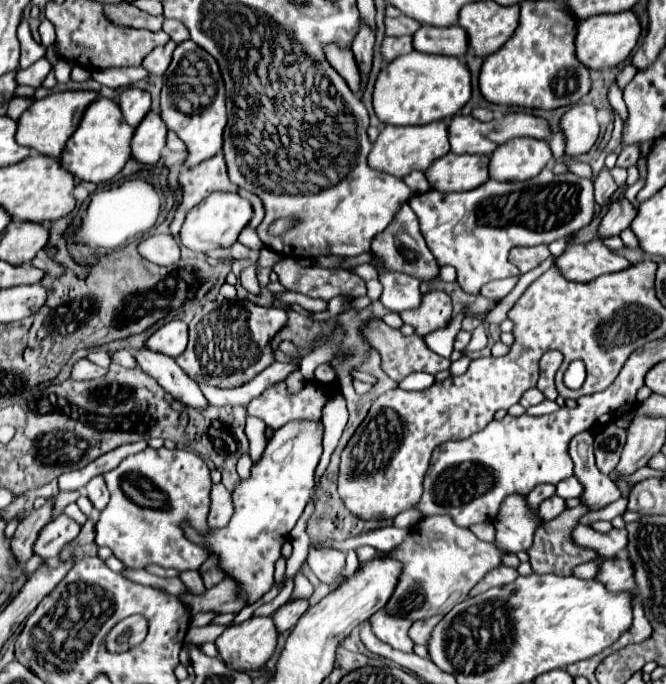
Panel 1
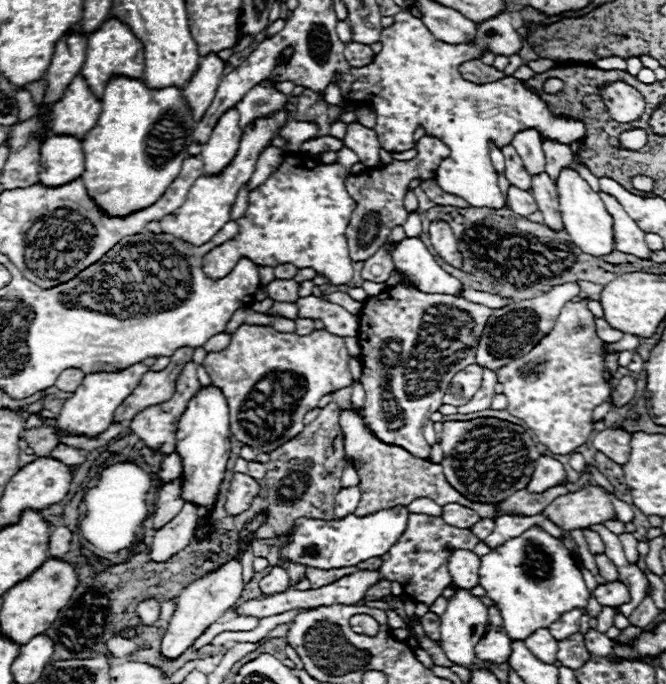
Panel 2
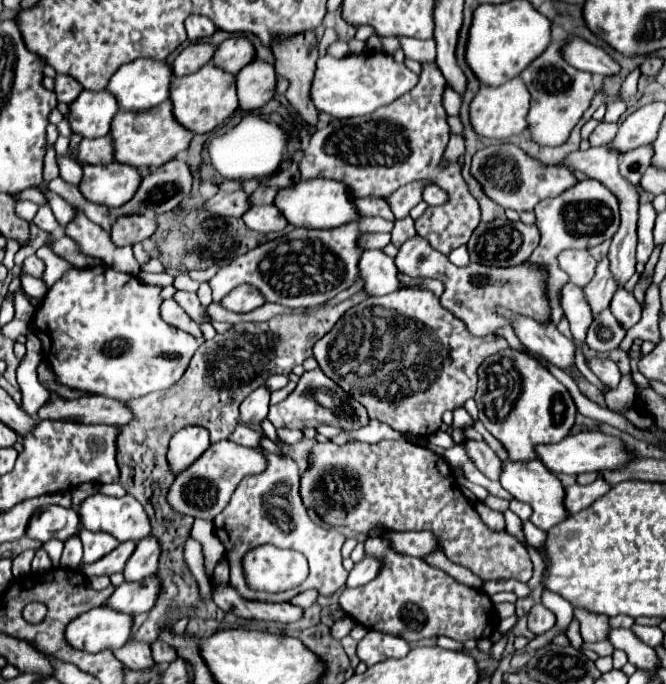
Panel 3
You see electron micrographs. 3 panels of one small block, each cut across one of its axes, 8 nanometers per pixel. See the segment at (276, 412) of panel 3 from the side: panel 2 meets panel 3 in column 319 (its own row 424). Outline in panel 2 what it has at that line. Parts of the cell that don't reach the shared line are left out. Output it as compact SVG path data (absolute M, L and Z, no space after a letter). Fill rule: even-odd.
M394 286L386 288L378 296L370 296L362 310L360 310L360 330L358 330L358 340L362 348L362 386L366 390L366 422L374 436L390 446L400 446L414 456L428 458L430 446L424 440L424 424L430 418L432 412L436 412L442 406L442 396L452 380L452 376L466 366L474 364L476 358L476 346L480 342L482 330L486 326L486 320L490 318L492 310L468 302L458 296L448 296L448 294L424 294L416 288L406 288L406 286ZM406 368L434 368L434 388L430 384L430 372L428 376L422 378L422 388L408 386L406 382Z

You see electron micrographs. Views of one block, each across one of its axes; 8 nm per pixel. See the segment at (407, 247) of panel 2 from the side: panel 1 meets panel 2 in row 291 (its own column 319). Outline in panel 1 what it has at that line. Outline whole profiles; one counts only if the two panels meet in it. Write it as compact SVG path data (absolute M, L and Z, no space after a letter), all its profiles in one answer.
M294 420L274 432L260 462L252 468L248 480L240 480L234 498L234 516L226 528L212 530L208 536L196 534L188 524L184 532L192 542L208 546L220 556L220 566L238 580L240 594L248 604L256 602L272 588L274 564L280 558L282 544L302 516L314 488L314 472L322 456L324 424L312 420Z

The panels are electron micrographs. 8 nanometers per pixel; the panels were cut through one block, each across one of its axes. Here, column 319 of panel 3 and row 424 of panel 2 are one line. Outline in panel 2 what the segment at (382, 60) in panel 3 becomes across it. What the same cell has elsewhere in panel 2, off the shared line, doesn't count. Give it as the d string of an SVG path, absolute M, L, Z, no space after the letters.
M134 364L134 366L124 368L120 372L86 374L82 384L78 386L78 390L62 406L62 412L56 418L58 426L66 428L70 432L82 432L86 436L96 436L96 434L104 432L114 420L114 410L122 404L122 400L128 396L128 392L132 392L132 388L136 388L142 374L146 374L146 372L148 372L148 368L144 364Z

